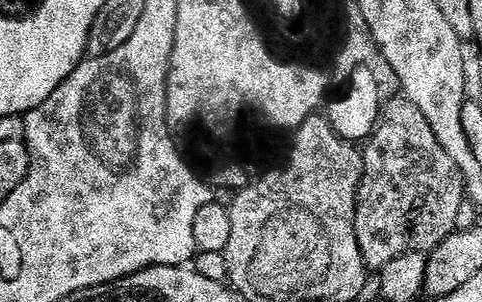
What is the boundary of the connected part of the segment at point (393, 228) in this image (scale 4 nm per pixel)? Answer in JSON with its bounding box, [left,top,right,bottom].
[354,98,465,269]

